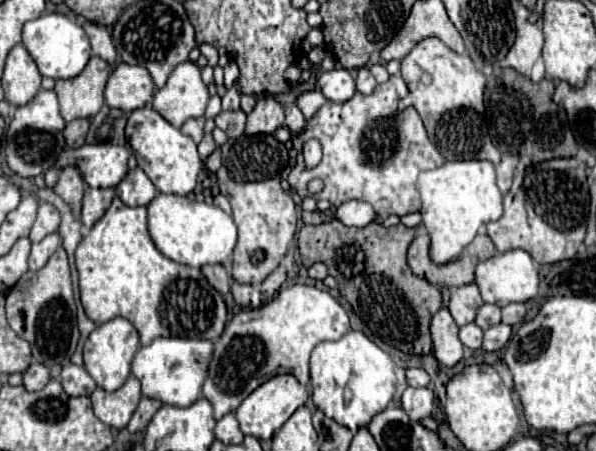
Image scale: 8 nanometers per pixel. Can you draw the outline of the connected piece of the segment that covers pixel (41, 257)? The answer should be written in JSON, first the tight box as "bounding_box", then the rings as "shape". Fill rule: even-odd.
{"bounding_box":[28,233,60,271],"shape":[[[52,233],[48,237],[44,237],[40,243],[32,245],[30,257],[28,257],[28,265],[30,271],[38,271],[40,267],[44,267],[44,263],[50,259],[50,255],[60,247],[60,237],[58,233]]]}

